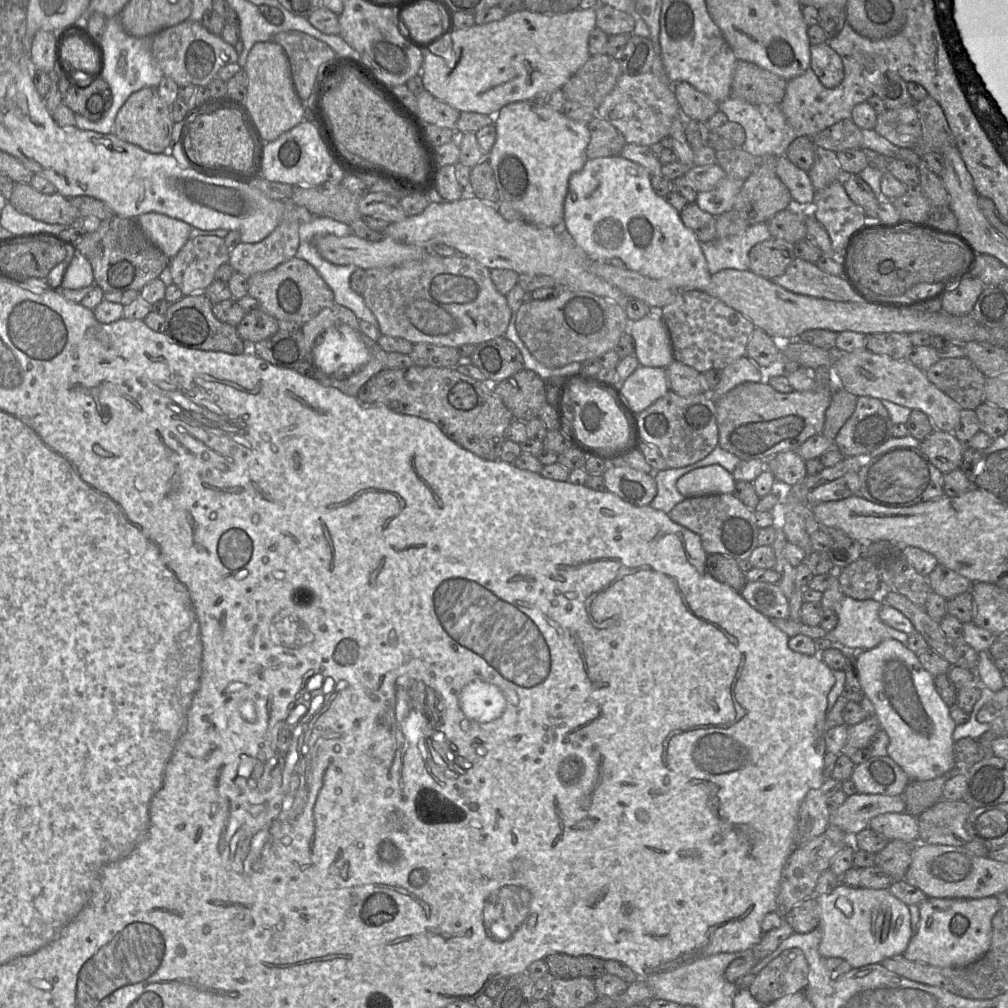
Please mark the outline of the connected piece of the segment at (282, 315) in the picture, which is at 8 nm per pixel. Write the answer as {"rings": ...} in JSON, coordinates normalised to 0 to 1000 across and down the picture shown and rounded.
{"rings":[[[292,255],[274,266],[246,277],[246,293],[255,297],[258,308],[275,317],[302,322],[332,301],[331,291],[314,268],[305,259]]]}

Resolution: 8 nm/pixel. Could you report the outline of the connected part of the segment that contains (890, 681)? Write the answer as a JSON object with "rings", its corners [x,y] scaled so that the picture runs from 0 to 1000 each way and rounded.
{"rings":[[[879,634],[863,645],[850,647],[848,654],[857,688],[868,702],[873,722],[882,731],[880,749],[904,774],[924,774],[947,761],[945,726],[949,718],[942,710],[941,700],[929,685],[927,671],[917,664],[910,649],[891,635]]]}

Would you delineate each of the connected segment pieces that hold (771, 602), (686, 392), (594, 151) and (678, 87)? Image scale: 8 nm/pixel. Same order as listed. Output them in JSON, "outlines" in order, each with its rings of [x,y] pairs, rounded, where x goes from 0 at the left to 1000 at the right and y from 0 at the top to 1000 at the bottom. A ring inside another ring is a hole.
{"outlines":[[[[741,576],[734,588],[748,604],[763,614],[784,614],[782,594],[772,579]]],[[[673,358],[661,364],[664,387],[675,393],[688,393],[702,390],[697,370]]],[[[589,116],[582,122],[585,140],[581,147],[583,158],[613,155],[622,142],[618,133],[603,120]]],[[[671,81],[668,89],[676,110],[685,118],[701,120],[713,109],[713,101],[704,98],[683,81]]]]}

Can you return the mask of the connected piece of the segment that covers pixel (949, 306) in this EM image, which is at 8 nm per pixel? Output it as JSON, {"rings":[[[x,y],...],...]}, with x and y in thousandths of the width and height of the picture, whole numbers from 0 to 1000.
{"rings":[[[960,274],[934,296],[935,309],[941,313],[961,313],[976,285],[970,277]]]}

